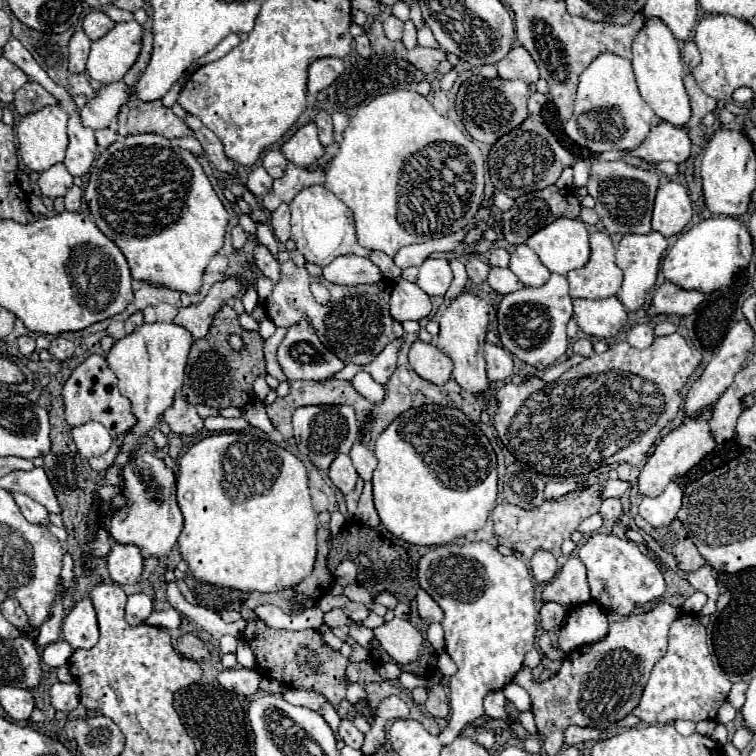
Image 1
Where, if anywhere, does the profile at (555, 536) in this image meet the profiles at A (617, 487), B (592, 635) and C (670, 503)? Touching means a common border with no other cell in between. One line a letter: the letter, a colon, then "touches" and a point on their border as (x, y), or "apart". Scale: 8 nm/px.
A: touches (603, 490)
B: apart
C: apart

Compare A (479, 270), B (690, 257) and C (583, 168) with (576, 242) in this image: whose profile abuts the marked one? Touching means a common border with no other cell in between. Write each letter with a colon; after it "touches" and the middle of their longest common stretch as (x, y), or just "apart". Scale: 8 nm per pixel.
A: apart
B: apart
C: apart

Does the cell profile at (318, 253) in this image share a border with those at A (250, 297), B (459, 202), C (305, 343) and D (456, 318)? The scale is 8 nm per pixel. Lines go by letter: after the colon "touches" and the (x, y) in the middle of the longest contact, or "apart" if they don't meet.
A: apart
B: touches (351, 213)
C: apart
D: apart

